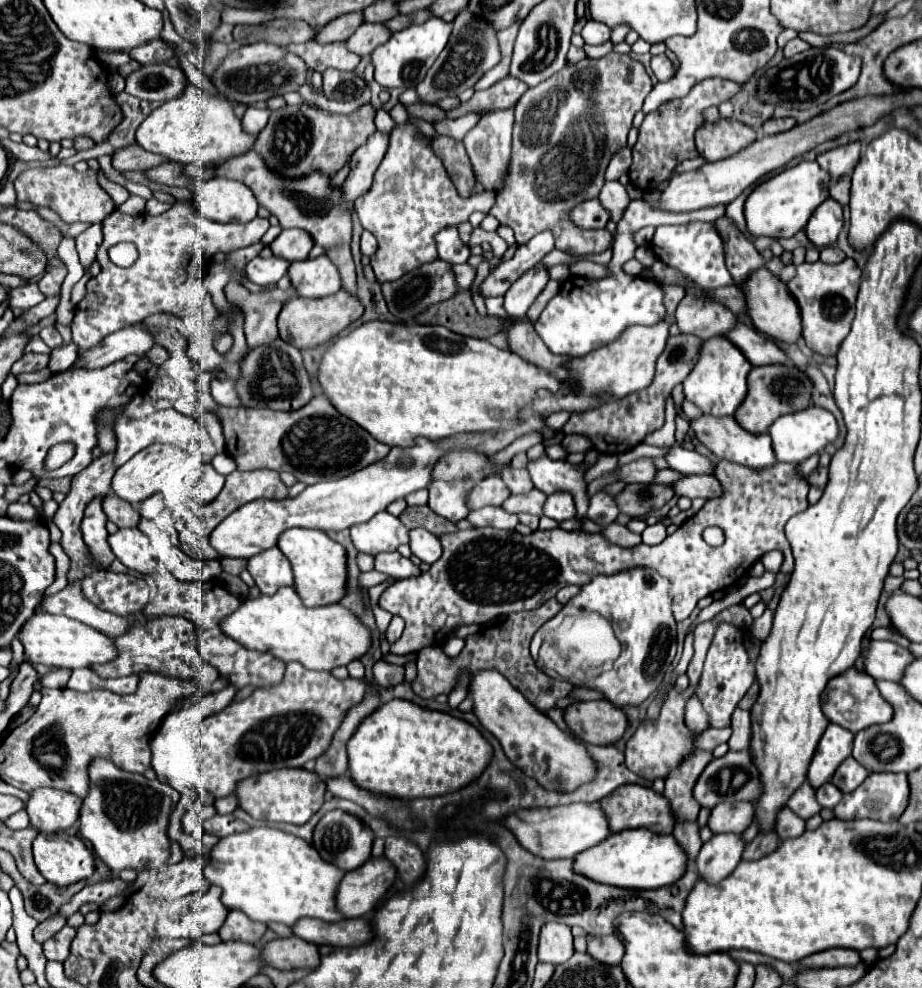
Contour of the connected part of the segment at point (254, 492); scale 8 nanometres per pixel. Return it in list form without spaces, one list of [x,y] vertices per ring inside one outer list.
[[[256,469],[256,471],[234,471],[226,477],[224,489],[220,491],[220,495],[206,503],[206,505],[198,505],[198,503],[186,503],[174,509],[172,517],[176,523],[176,531],[180,537],[180,549],[190,557],[190,559],[222,559],[220,553],[210,545],[210,533],[214,531],[214,527],[224,521],[232,511],[236,511],[238,507],[242,507],[248,501],[254,499],[284,499],[288,497],[286,487],[280,483],[280,475],[278,471],[268,471],[268,469]]]

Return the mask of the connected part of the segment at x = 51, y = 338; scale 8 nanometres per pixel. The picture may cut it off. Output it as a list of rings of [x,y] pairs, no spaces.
[[[54,325],[42,329],[42,331],[40,331],[40,337],[42,337],[42,341],[44,341],[50,349],[58,349],[58,347],[62,345],[62,337],[60,337],[60,333],[54,329]]]

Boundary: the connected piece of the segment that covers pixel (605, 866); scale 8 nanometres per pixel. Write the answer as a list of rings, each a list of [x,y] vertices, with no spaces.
[[[628,829],[612,833],[596,847],[576,855],[574,871],[602,885],[626,889],[658,889],[680,879],[680,875],[686,871],[686,857],[672,835],[656,835],[648,829]]]

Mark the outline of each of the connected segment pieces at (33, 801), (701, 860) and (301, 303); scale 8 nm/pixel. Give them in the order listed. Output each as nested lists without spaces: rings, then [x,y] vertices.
[[[40,787],[30,793],[26,811],[34,829],[44,833],[56,833],[68,829],[78,821],[82,799],[62,789]]]
[[[732,833],[712,835],[712,839],[702,845],[696,857],[698,877],[706,879],[706,883],[712,885],[728,877],[740,863],[744,847],[746,845],[740,835],[732,835]]]
[[[338,291],[336,295],[322,297],[322,299],[294,297],[282,307],[282,311],[278,315],[278,329],[280,329],[280,337],[286,343],[294,345],[296,349],[300,349],[300,351],[302,349],[314,349],[314,347],[324,345],[330,339],[334,339],[350,323],[360,319],[362,313],[364,313],[364,307],[358,301],[358,297],[356,295],[348,295],[346,291]]]

